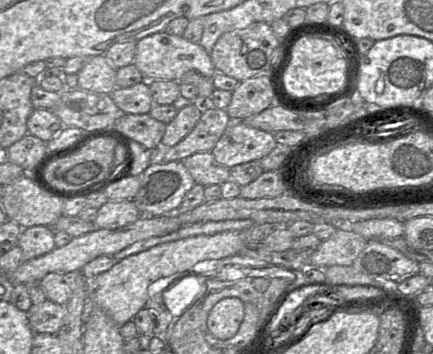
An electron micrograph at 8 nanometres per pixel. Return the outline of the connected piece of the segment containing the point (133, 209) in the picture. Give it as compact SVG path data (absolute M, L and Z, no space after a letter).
M108 200L98 208L93 224L97 229L116 229L135 222L141 216L133 200Z

